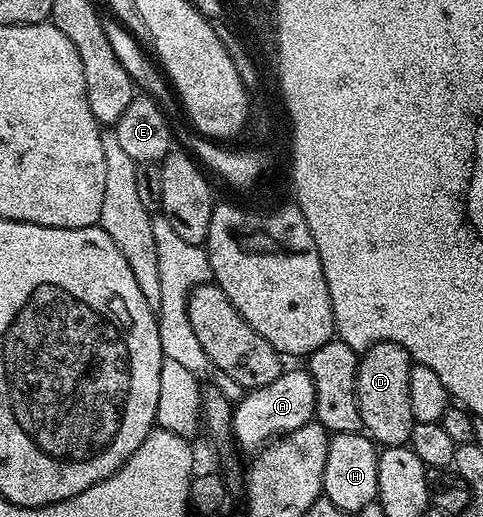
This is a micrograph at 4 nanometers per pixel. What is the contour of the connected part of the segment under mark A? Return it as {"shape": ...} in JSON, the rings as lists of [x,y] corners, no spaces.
{"shape":[[[285,369],[270,385],[251,388],[232,409],[232,439],[242,450],[255,453],[269,439],[290,433],[304,423],[313,422],[316,414],[314,381],[307,370]]]}

